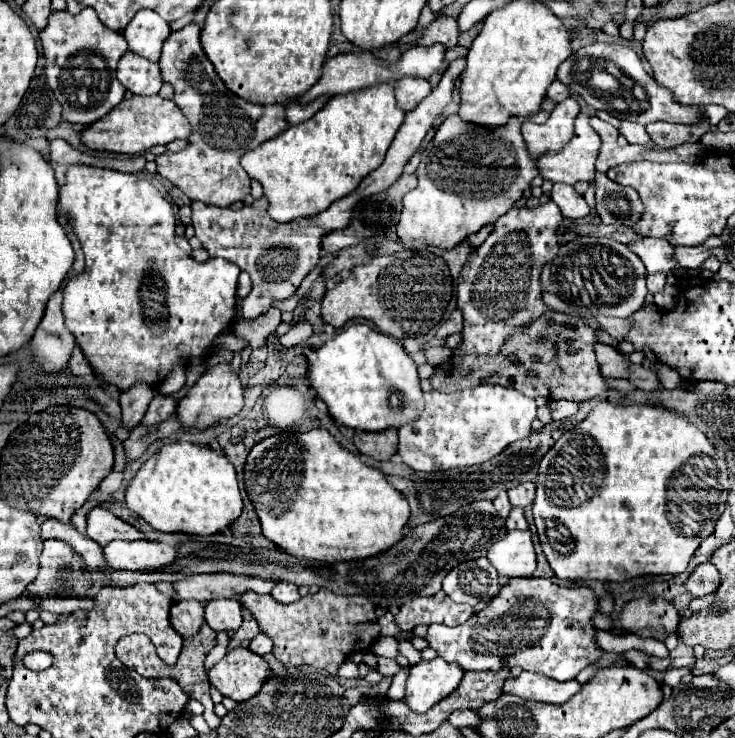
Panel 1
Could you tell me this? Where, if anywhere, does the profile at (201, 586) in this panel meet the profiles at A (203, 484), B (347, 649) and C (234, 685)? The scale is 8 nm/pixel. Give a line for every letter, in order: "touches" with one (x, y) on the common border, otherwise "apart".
A: apart
B: touches (253, 591)
C: apart

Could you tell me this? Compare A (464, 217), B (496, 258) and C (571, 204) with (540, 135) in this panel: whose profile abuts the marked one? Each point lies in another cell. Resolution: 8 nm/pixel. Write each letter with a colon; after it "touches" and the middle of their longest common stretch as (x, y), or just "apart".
A: touches (526, 142)
B: apart
C: apart

